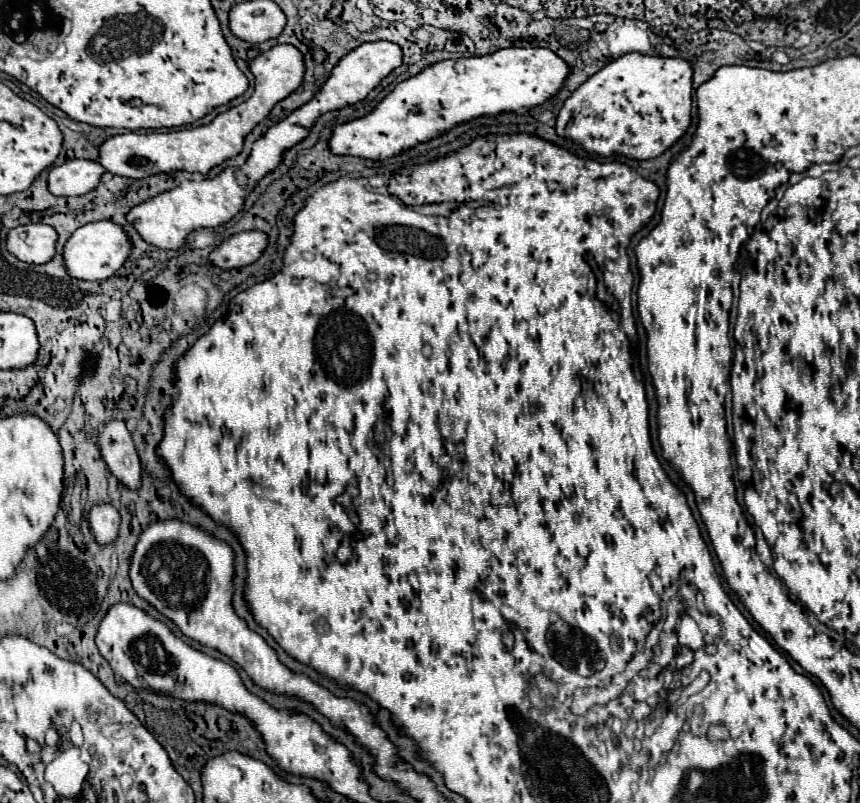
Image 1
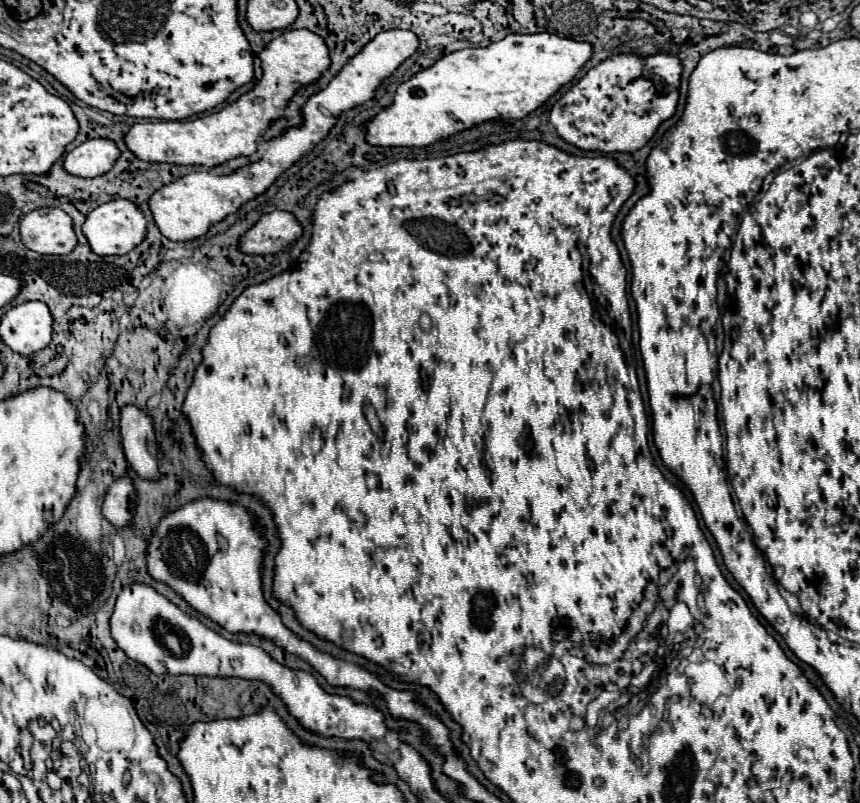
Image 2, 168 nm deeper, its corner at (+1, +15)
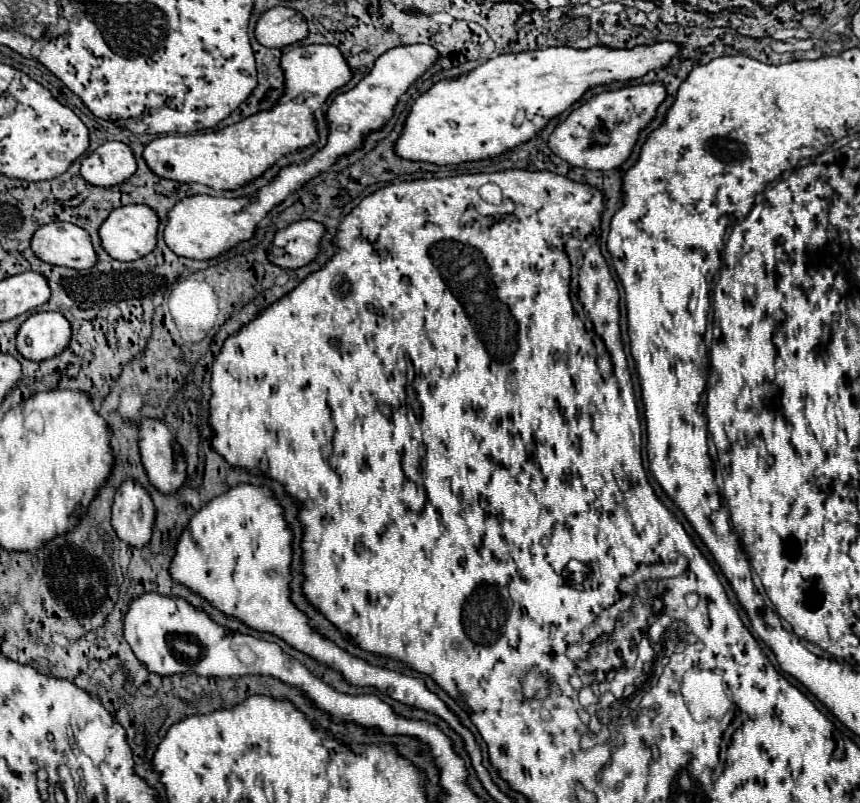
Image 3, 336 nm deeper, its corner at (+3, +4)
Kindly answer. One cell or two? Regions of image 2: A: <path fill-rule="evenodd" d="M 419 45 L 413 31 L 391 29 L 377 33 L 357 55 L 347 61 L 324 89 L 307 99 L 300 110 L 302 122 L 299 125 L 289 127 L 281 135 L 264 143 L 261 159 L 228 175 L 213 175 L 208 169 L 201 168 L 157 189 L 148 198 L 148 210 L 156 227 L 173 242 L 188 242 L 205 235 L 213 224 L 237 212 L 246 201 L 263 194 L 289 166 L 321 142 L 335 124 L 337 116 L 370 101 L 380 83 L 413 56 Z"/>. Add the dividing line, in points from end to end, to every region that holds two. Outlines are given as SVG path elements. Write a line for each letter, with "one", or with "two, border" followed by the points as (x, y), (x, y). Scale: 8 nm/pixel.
A: one

